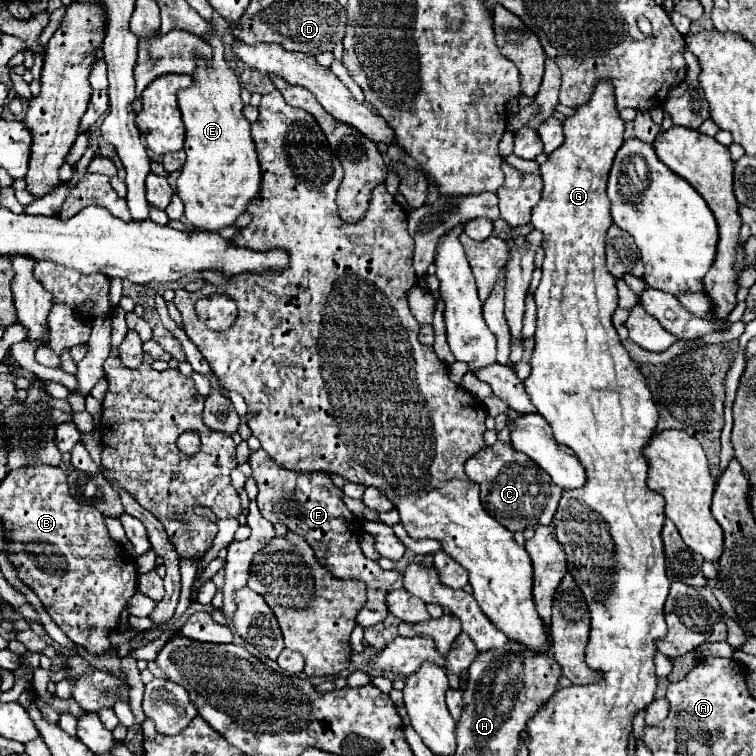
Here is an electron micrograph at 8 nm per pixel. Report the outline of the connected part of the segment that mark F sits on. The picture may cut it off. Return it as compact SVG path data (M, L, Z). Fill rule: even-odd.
M259 448L249 456L249 464L253 468L253 478L259 488L257 506L261 514L269 522L273 524L281 522L291 532L305 538L309 546L315 550L315 556L319 558L319 562L335 578L357 578L367 584L367 602L357 612L359 626L365 628L365 626L375 626L383 622L389 614L385 598L391 590L391 584L399 578L399 572L383 570L379 568L377 562L363 556L359 548L361 524L343 504L343 490L331 482L331 476L327 472L311 472L311 474L297 476L291 470L283 470L269 458L269 454L263 448ZM297 478L299 478L299 486L297 486Z

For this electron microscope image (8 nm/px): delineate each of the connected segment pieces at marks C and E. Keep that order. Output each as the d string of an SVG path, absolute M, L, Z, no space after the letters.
M507 422L507 426L499 432L499 438L491 448L483 448L467 460L465 474L471 482L479 484L481 504L487 510L487 514L493 516L507 530L517 532L539 524L551 524L561 498L559 486L555 486L551 478L547 478L547 474L543 474L543 470L535 466L531 458L527 458L527 454L513 450L509 438L509 424L511 422Z
M211 32L205 40L213 46L213 60L197 62L193 86L179 90L179 110L185 122L187 160L177 180L177 194L185 204L185 218L199 230L223 230L247 212L251 200L261 192L261 166L251 136L251 124L243 116L239 78L223 58L221 38Z

